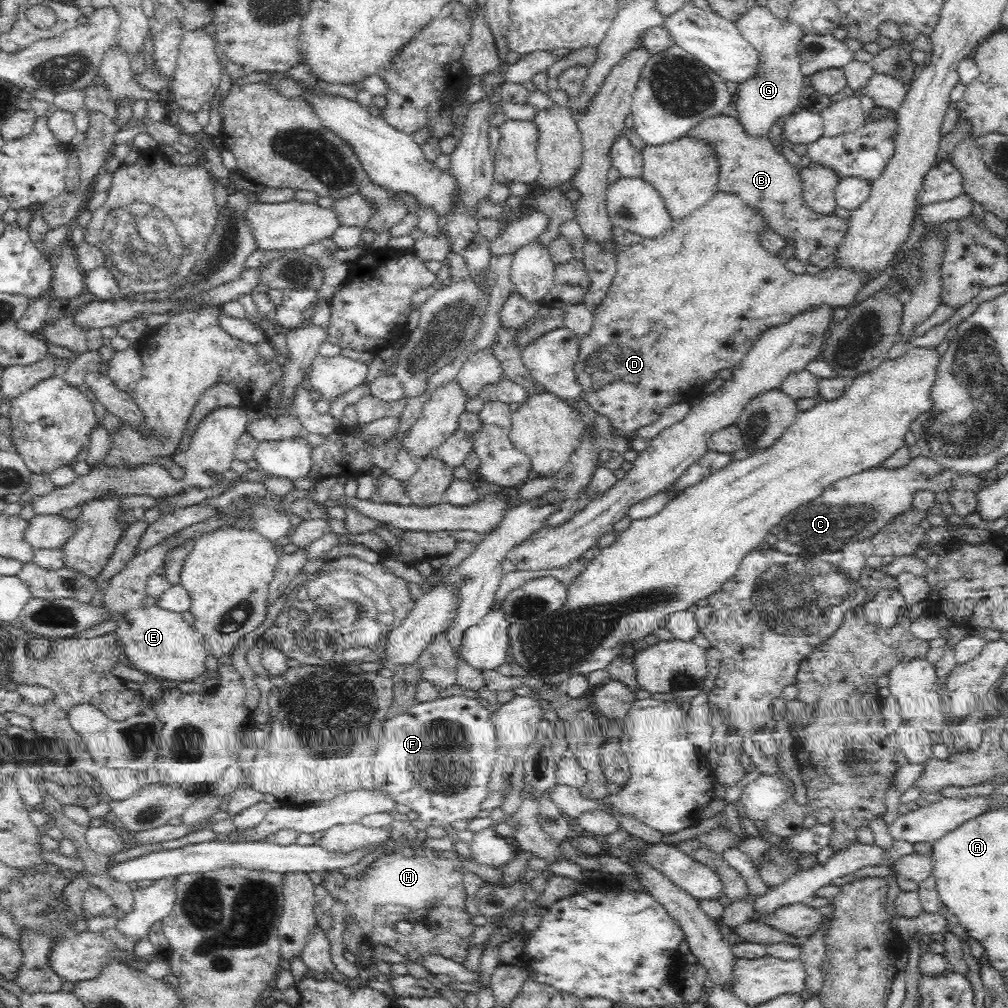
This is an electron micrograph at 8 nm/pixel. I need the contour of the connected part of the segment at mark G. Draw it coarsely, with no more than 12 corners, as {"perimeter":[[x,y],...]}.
{"perimeter":[[760,5],[736,26],[757,50],[733,88],[751,136],[806,104],[798,46],[807,34]]}

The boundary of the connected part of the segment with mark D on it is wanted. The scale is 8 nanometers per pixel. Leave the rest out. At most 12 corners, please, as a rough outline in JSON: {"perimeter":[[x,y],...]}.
{"perimeter":[[718,191],[615,255],[574,366],[630,439],[765,328],[870,282],[791,272]]}

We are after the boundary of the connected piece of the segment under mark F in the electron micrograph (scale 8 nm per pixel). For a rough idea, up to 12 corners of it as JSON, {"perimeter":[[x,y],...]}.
{"perimeter":[[464,695],[383,724],[375,788],[444,827],[481,815],[497,756]]}

